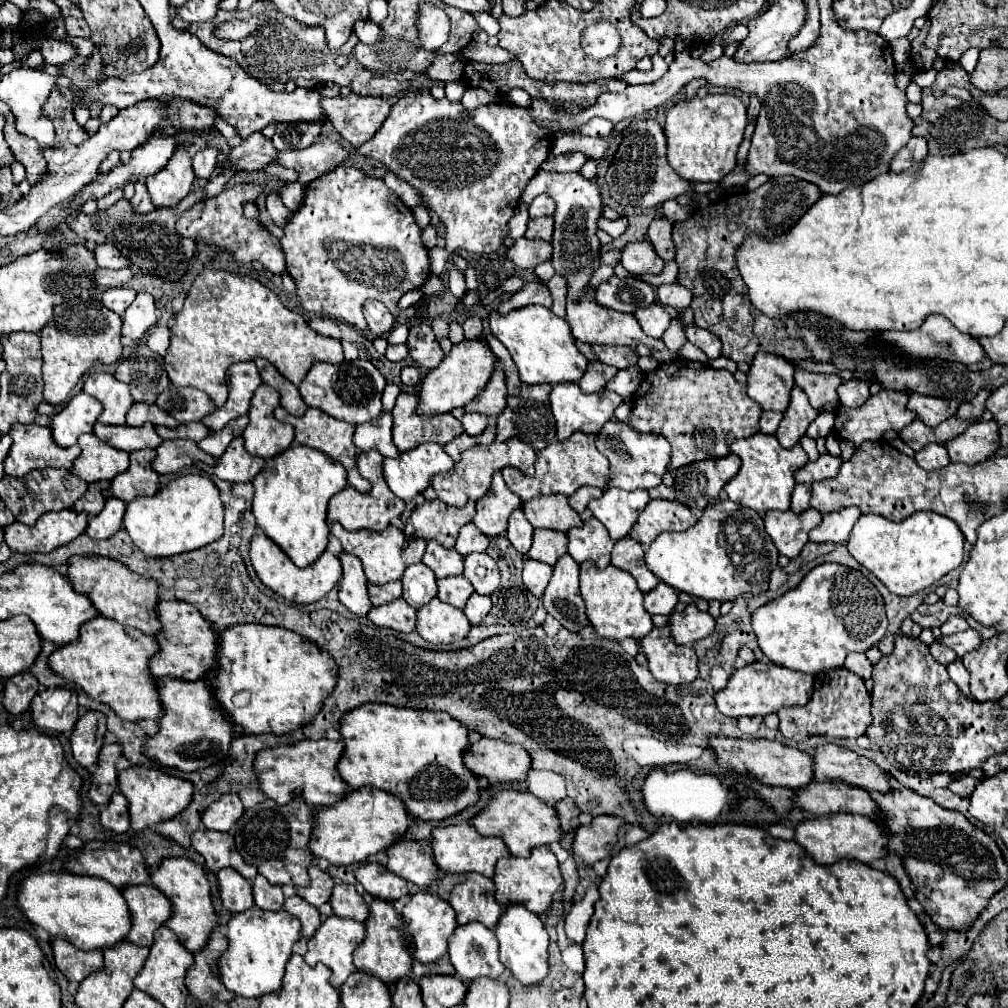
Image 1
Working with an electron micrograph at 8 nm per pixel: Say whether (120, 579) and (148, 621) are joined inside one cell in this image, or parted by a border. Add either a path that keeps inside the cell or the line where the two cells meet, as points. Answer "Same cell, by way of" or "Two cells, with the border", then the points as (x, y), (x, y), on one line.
Same cell, by way of (143, 608)

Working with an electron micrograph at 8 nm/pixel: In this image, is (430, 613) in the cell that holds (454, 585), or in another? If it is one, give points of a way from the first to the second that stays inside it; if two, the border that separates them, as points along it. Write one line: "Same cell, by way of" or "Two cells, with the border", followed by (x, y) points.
Two cells, with the border (437, 597), (439, 598), (439, 600), (442, 600), (443, 602), (448, 602), (451, 606), (454, 606), (455, 608), (463, 609)

